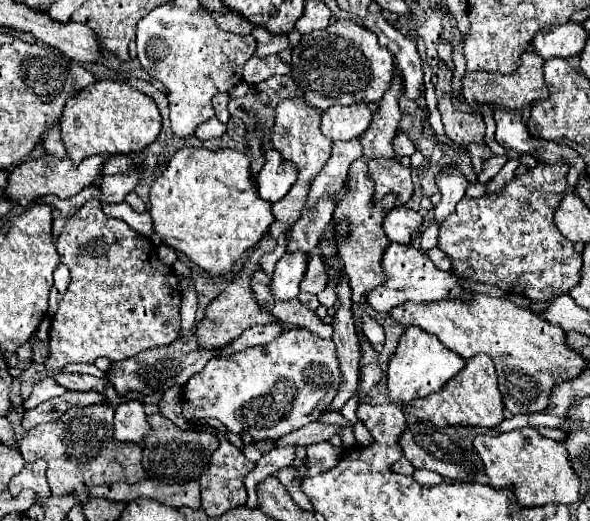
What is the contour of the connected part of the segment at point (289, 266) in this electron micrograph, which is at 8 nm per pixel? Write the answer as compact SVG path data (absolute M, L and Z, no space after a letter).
M285 253L277 261L277 269L273 273L273 295L277 299L295 299L299 295L299 285L307 271L307 253Z

